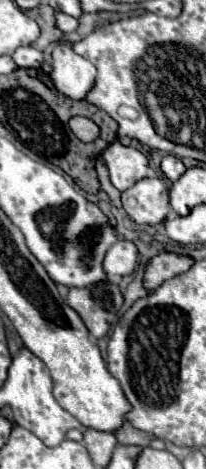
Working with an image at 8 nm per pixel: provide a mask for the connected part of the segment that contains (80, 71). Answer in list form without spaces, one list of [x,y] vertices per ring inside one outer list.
[[[65,44],[55,46],[51,66],[53,70],[49,76],[55,88],[73,100],[85,98],[85,94],[95,84],[97,68],[89,60],[77,56],[71,46],[65,46]]]

